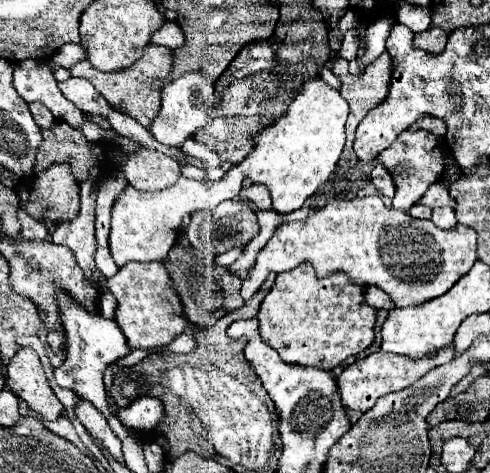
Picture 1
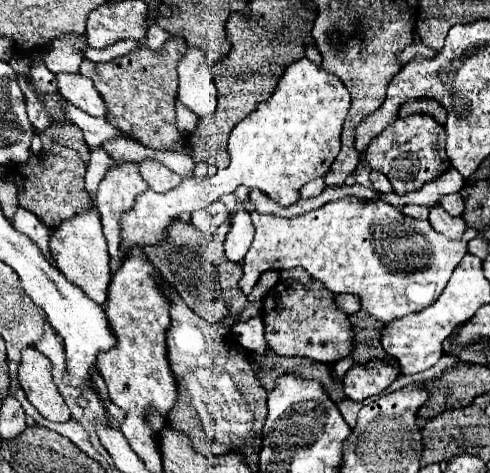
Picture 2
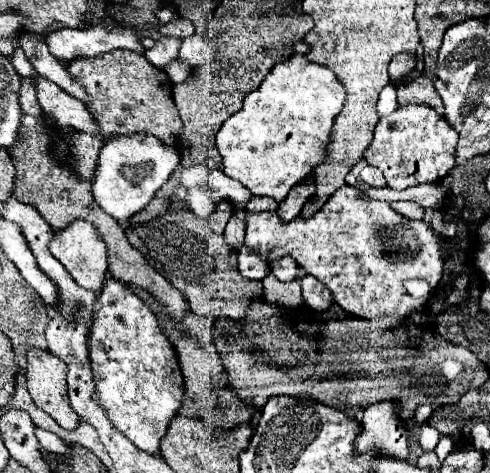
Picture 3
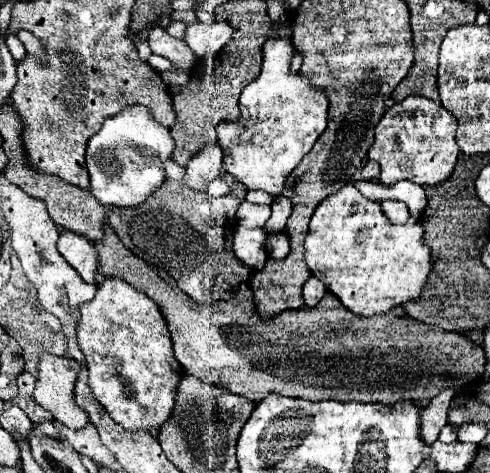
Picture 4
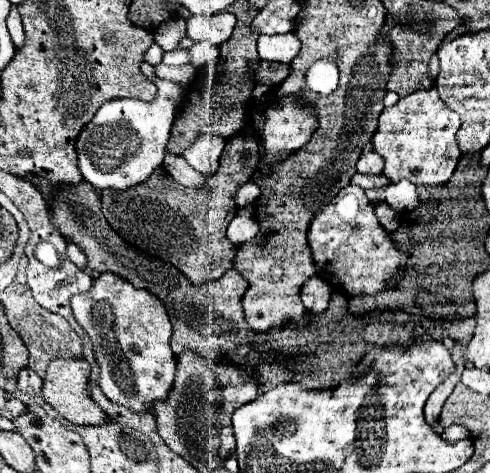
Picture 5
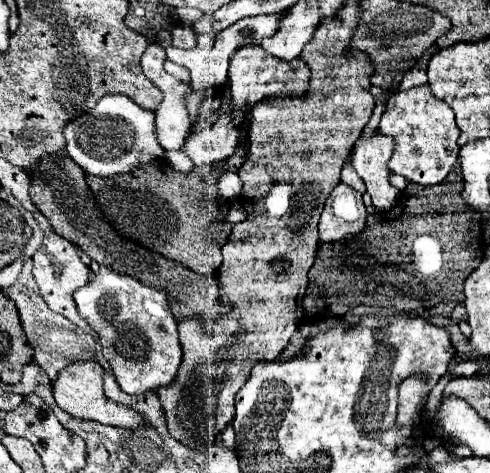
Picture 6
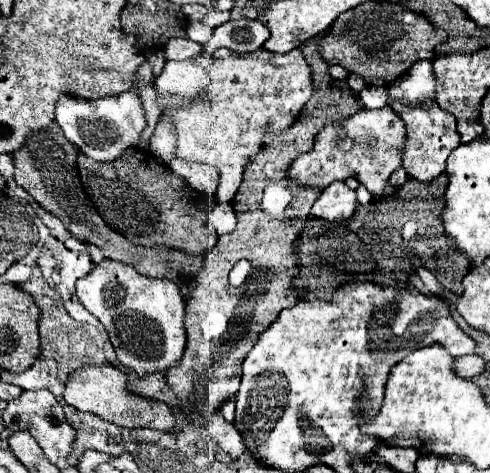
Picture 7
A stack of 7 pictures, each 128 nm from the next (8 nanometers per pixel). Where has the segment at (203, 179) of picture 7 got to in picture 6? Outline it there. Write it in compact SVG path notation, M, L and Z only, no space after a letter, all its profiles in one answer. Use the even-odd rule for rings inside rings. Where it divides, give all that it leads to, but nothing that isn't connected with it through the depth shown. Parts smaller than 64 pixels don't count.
M176 150L176 172L192 172L196 166L192 164L192 160L188 160L188 156L182 150ZM220 170L218 174L218 190L220 190L220 196L224 198L236 198L242 194L242 184L240 184L240 178L236 172L232 170Z

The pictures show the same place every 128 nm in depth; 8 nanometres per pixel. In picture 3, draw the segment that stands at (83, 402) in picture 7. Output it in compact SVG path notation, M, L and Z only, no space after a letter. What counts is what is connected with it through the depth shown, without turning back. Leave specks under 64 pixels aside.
M40 348L28 350L28 392L38 408L50 414L62 428L72 430L80 424L80 416L72 412L66 394L66 372L68 366L64 360L52 356L50 352L42 352Z

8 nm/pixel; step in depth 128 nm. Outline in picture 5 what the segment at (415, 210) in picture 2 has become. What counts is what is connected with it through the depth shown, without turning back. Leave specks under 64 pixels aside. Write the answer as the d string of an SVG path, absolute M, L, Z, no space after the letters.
M376 204L374 206L374 212L376 212L376 218L380 220L380 224L388 230L388 232L392 232L392 230L396 230L398 228L398 214L388 206L388 204Z

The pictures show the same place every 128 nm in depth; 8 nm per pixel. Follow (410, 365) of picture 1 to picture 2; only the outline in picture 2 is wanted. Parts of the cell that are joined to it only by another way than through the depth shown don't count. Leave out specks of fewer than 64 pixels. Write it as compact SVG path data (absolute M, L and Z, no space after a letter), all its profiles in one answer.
M374 360L368 366L352 366L344 376L344 392L352 400L364 400L388 388L398 374L398 366L380 360Z

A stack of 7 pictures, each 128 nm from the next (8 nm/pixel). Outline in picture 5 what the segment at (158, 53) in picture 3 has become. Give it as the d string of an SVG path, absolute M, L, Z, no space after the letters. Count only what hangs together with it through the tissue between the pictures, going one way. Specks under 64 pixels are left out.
M170 50L170 52L164 52L164 58L162 58L164 64L172 64L172 66L180 66L180 64L190 64L190 52L188 50Z

